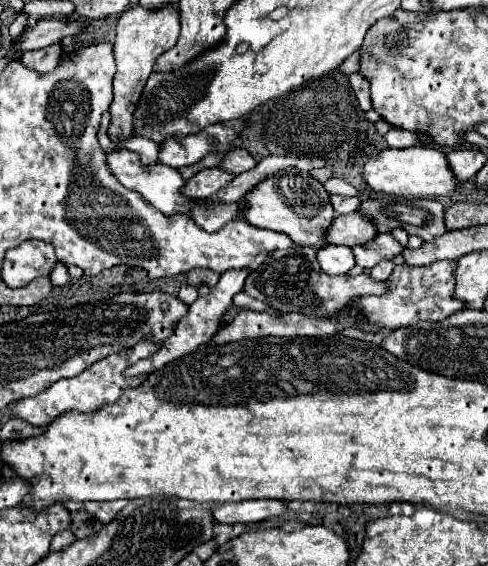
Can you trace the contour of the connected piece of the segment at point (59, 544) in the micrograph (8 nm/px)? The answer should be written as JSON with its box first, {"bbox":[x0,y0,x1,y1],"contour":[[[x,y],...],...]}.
{"bbox":[51,529,75,549],"contour":[[[65,529],[65,531],[61,531],[61,533],[57,533],[55,537],[53,537],[53,541],[51,541],[51,549],[63,549],[63,547],[67,547],[67,545],[71,545],[75,541],[75,535],[69,531],[69,529]]]}

